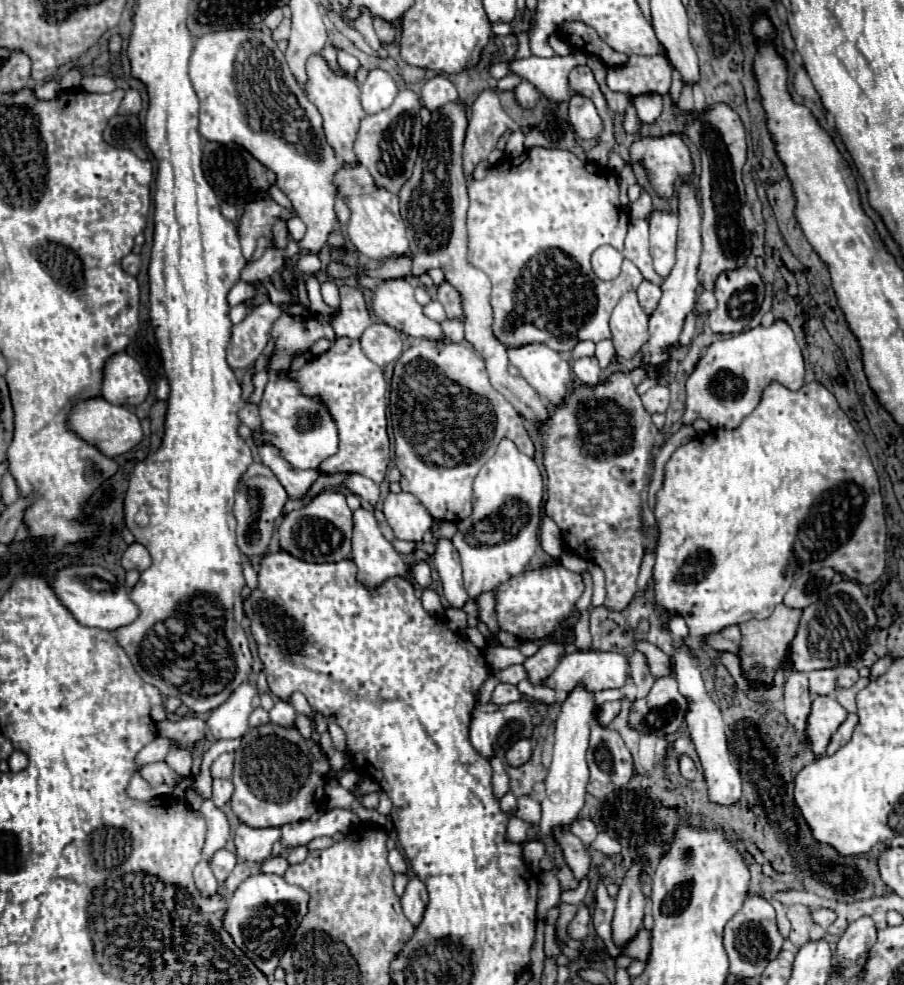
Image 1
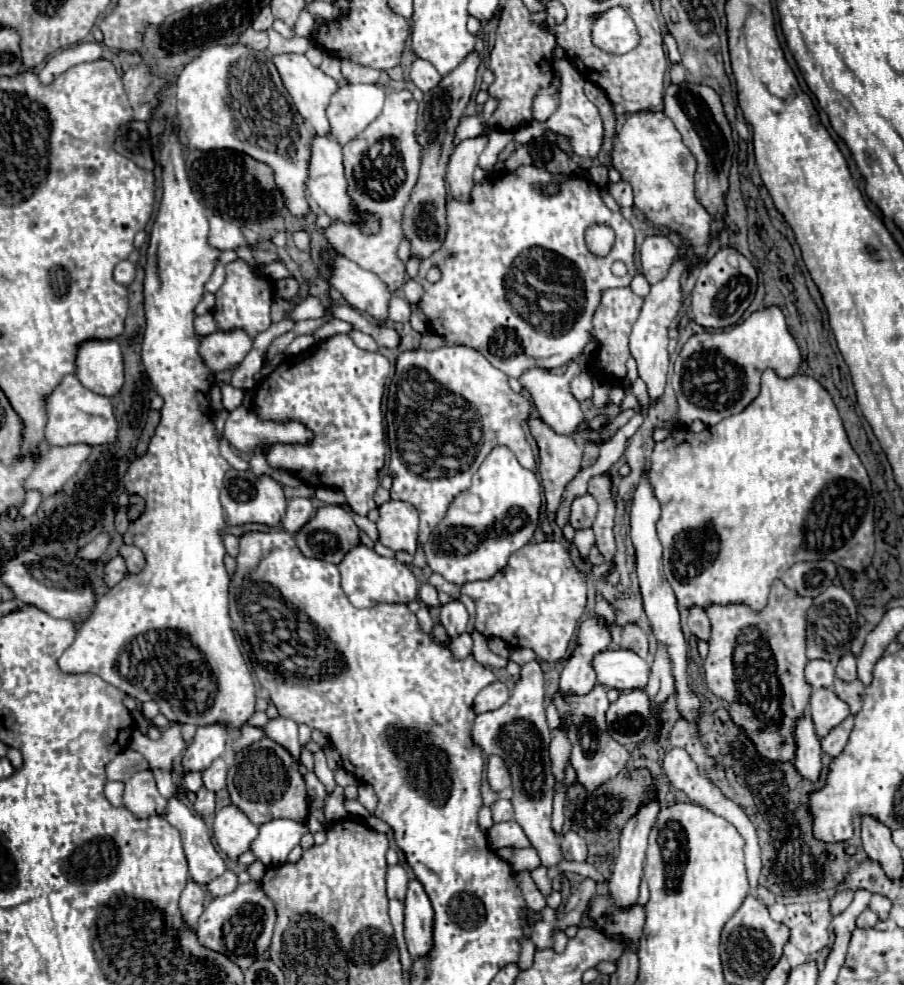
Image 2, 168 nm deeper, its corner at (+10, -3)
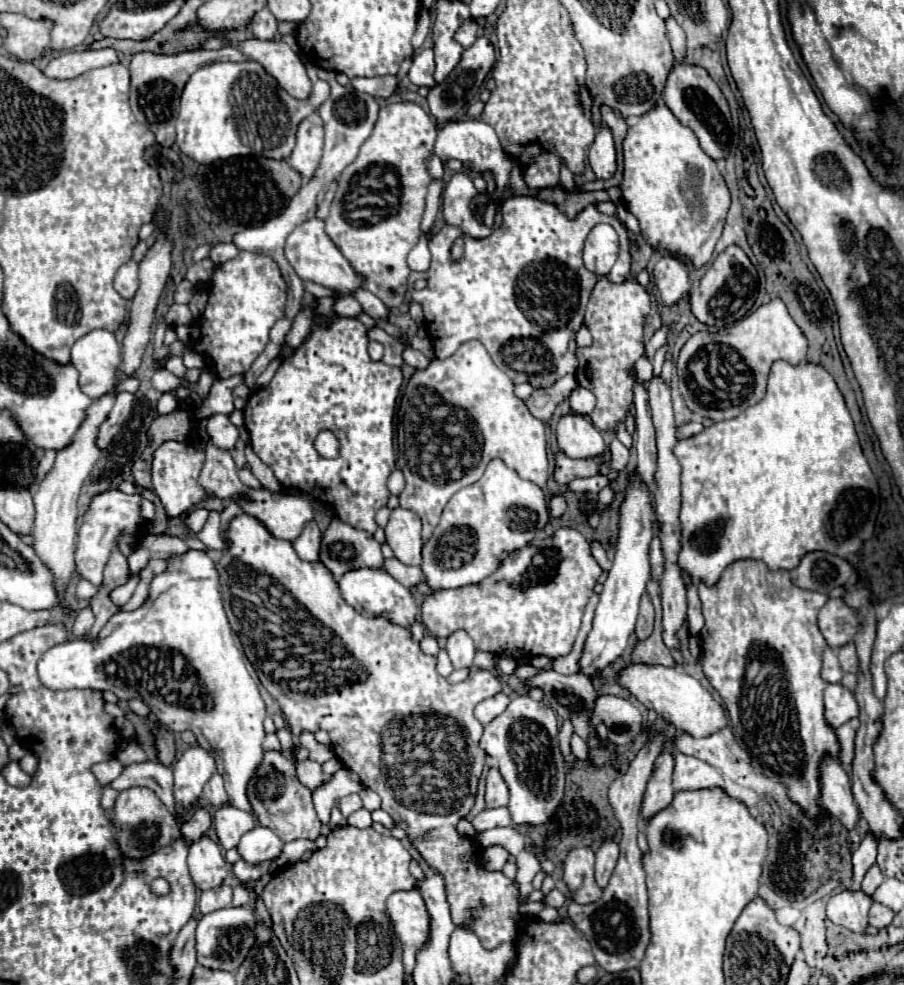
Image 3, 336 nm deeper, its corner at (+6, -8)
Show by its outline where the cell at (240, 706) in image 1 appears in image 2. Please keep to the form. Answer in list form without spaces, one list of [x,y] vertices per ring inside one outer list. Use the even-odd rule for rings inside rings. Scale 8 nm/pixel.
[[[205,726],[197,728],[193,742],[187,746],[181,766],[185,772],[203,772],[207,770],[213,760],[221,758],[225,752],[225,742],[229,732],[225,726]]]

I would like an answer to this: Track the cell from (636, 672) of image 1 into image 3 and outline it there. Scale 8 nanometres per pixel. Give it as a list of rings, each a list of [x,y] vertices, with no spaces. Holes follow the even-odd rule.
[[[643,595],[637,625],[635,625],[635,639],[645,641],[651,635],[651,631],[653,631],[653,605],[651,605],[649,597]]]

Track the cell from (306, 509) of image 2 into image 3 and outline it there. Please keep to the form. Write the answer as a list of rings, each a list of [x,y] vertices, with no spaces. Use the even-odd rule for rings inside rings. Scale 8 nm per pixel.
[[[309,521],[301,535],[293,541],[295,551],[305,561],[319,561],[319,543],[321,543],[321,531],[315,521]]]

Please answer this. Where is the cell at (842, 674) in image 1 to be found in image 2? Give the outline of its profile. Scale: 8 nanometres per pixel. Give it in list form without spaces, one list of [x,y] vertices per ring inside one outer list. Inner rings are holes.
[[[849,652],[849,654],[845,654],[839,662],[837,662],[837,678],[841,678],[841,680],[855,680],[857,678],[857,668],[855,668],[855,654],[853,652]]]

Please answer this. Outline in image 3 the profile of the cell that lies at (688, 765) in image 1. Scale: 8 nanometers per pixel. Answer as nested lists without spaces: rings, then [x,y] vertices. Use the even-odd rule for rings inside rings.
[[[675,751],[675,769],[673,769],[673,789],[675,791],[697,791],[709,787],[725,787],[721,773],[709,763],[683,755]]]

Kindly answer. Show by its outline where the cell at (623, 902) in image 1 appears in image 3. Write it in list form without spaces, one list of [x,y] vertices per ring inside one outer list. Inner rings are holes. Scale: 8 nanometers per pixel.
[[[661,753],[659,759],[655,761],[655,769],[647,783],[647,791],[641,803],[641,815],[645,821],[649,821],[653,815],[657,815],[657,811],[663,811],[671,803],[673,799],[671,775],[673,775],[673,755]]]

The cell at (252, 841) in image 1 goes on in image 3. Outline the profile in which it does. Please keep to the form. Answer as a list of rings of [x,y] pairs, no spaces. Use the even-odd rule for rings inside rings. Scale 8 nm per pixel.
[[[223,805],[213,815],[213,825],[223,849],[235,849],[241,837],[255,827],[255,817],[233,805]]]

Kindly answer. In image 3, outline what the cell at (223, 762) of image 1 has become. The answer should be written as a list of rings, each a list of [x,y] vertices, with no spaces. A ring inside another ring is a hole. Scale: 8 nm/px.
[[[213,775],[205,789],[203,789],[203,797],[213,805],[213,807],[221,807],[227,803],[227,791],[225,791],[225,781],[221,779],[221,775]]]

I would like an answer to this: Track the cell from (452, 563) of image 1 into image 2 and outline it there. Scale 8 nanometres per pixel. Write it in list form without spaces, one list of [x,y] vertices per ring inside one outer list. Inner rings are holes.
[[[451,602],[441,606],[441,624],[451,638],[463,634],[467,630],[467,622],[469,614],[461,602]]]

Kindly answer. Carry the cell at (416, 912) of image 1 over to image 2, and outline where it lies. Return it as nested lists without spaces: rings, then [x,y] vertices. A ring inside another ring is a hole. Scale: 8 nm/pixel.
[[[419,880],[409,882],[405,898],[405,940],[413,960],[427,956],[433,948],[433,906]]]

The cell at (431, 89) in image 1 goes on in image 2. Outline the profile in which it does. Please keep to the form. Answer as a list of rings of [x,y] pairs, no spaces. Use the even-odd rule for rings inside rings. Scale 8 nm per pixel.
[[[415,58],[415,62],[411,64],[411,72],[409,72],[413,84],[417,88],[421,88],[423,92],[429,92],[433,86],[437,86],[437,82],[441,80],[439,72],[435,70],[435,66],[423,58]]]

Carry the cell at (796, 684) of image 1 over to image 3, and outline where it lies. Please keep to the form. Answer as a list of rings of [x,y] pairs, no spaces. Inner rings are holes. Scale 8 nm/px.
[[[823,755],[819,767],[821,783],[821,803],[823,807],[837,817],[847,829],[853,829],[859,819],[859,809],[851,795],[851,783],[847,773],[841,769],[839,761],[831,755]]]

